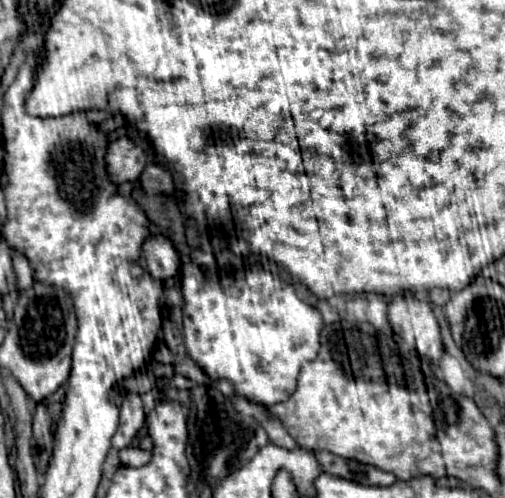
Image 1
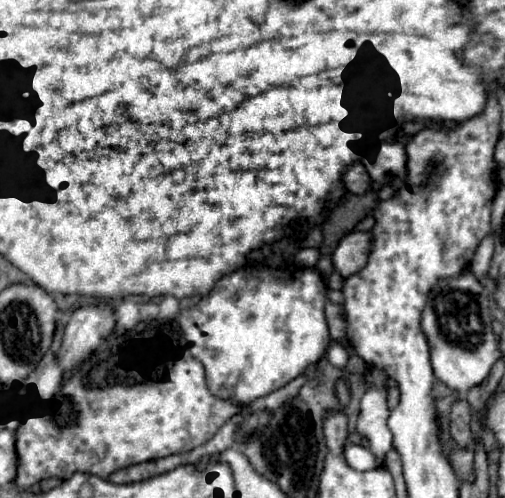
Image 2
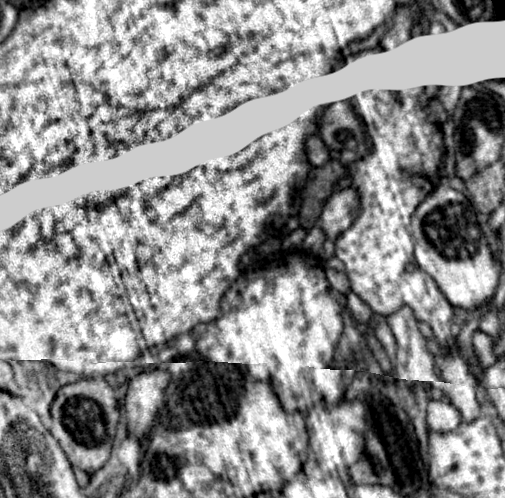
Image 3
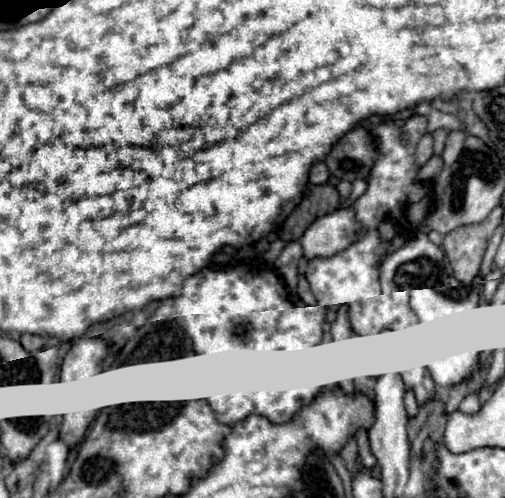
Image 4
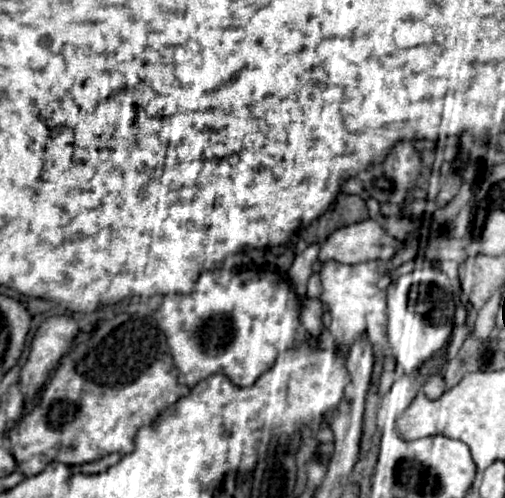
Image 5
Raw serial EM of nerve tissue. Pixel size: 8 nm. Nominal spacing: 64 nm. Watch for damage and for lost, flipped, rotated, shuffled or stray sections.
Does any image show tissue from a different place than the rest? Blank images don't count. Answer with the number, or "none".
none

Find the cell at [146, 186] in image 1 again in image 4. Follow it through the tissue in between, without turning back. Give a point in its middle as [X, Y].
[320, 175]

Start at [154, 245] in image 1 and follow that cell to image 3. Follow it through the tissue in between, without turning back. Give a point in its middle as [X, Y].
[344, 206]

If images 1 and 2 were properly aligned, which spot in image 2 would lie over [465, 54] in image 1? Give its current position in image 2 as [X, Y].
[39, 54]

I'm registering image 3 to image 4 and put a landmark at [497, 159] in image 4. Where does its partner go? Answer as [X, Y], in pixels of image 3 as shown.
[494, 99]

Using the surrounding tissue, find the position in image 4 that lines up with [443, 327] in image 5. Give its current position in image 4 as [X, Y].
[465, 292]

